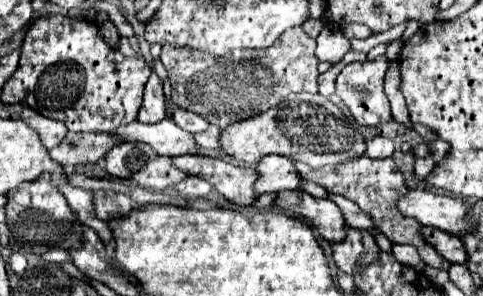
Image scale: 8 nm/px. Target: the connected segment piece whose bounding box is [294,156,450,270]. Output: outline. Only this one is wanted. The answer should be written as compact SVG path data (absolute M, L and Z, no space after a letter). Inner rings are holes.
M356 156L344 164L338 164L334 168L310 168L306 164L300 164L300 162L294 162L294 168L298 170L298 174L306 180L312 180L316 184L320 184L324 190L328 190L330 194L340 194L348 200L354 200L360 210L364 210L372 222L388 236L390 242L396 242L396 244L412 244L418 248L418 254L420 258L434 266L434 268L444 268L448 270L448 260L444 260L430 244L426 244L426 240L420 236L420 224L416 224L416 220L410 220L406 216L402 216L398 210L396 210L396 200L400 196L404 196L404 192L408 192L406 184L404 184L404 176L402 172L398 170L398 166L394 164L392 158L384 158L384 160L372 160L368 156Z

